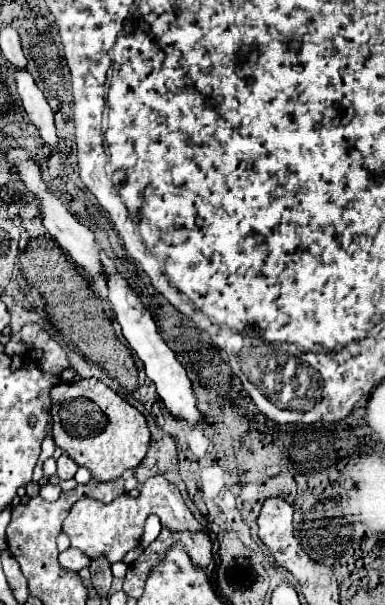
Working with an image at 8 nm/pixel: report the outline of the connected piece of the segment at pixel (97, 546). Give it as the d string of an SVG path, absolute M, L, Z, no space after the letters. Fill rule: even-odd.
M162 475L150 477L142 485L142 493L136 499L128 495L120 495L112 503L102 503L96 499L80 499L66 517L62 531L70 537L72 547L84 551L90 559L96 559L98 555L106 555L110 563L114 563L114 561L122 561L130 549L138 547L140 537L144 533L144 521L152 513L162 519L164 527L170 527L174 531L182 531L182 529L206 531L206 527L202 527L186 507L178 487L162 479Z

